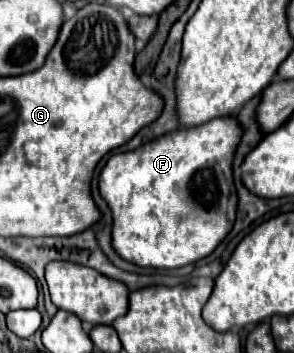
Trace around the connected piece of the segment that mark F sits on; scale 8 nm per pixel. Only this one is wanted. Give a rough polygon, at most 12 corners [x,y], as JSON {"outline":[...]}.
{"outline":[[234,116],[114,154],[112,246],[180,268],[232,230]]}

